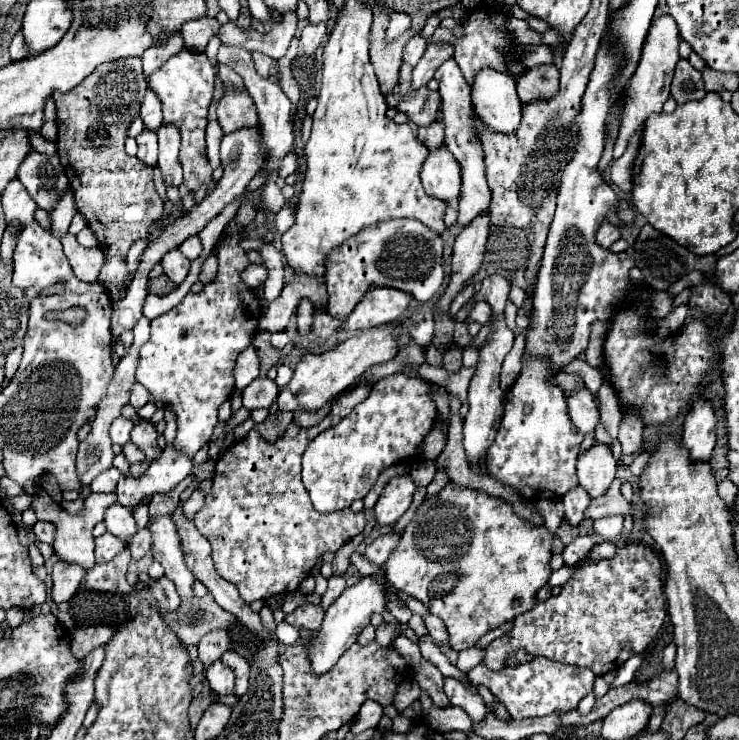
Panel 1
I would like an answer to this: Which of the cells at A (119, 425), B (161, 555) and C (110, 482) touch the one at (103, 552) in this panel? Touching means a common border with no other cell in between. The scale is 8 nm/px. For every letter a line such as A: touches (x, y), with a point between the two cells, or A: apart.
A: apart
B: apart
C: apart

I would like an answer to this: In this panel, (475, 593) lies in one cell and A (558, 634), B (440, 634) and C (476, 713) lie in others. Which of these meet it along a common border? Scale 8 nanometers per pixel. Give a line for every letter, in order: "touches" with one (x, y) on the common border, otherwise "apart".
A: touches (525, 611)
B: touches (444, 623)
C: apart

